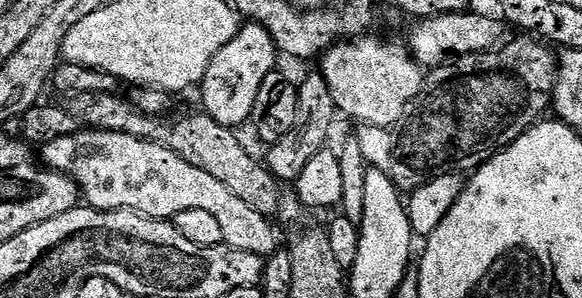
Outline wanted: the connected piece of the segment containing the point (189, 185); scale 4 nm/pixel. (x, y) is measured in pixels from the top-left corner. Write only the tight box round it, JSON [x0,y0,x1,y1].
[43,129,278,256]

